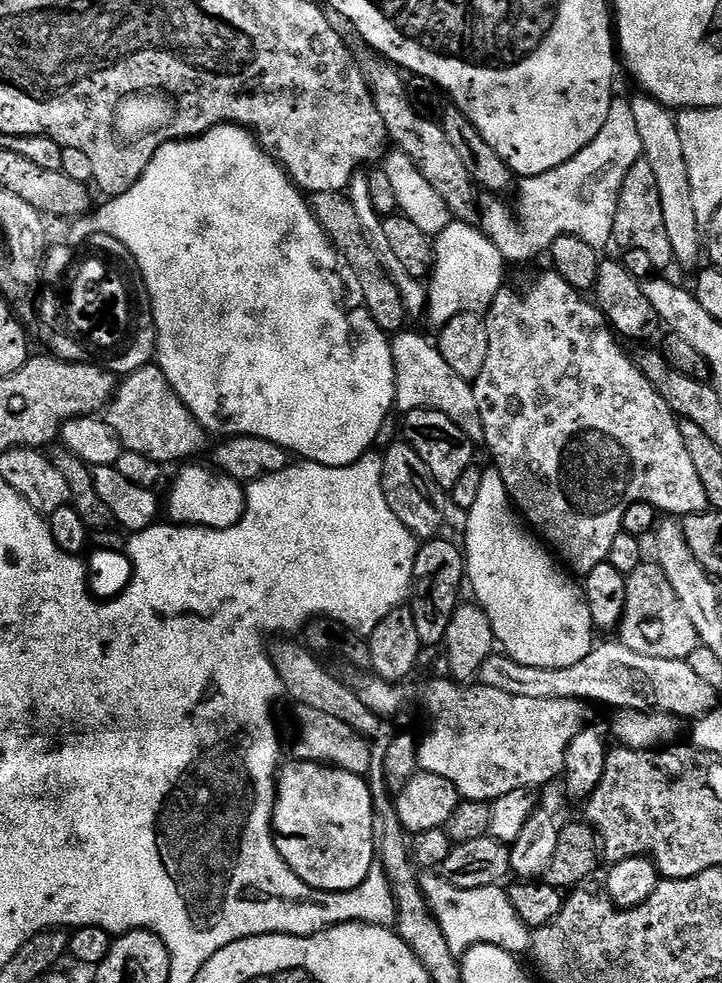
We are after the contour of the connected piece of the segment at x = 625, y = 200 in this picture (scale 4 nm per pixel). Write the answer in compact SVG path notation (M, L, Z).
M641 158L630 166L626 178L622 182L622 190L618 198L618 210L614 214L614 230L612 239L617 249L637 248L643 250L654 262L657 270L673 267L674 257L670 250L670 238L666 238L666 222L662 222L662 202L658 186L654 182L654 170L650 162Z

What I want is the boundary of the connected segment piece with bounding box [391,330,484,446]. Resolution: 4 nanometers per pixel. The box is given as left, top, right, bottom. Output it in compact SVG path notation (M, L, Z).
M405 330L395 333L391 341L396 375L395 411L403 414L410 410L438 410L438 414L446 414L446 418L450 418L450 422L454 422L462 434L470 437L473 445L483 445L482 418L478 414L478 398L474 398L472 384L458 378L458 374L450 370L439 347L433 341L431 344L426 337Z

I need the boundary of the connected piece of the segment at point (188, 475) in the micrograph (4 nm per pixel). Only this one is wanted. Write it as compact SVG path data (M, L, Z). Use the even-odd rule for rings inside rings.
M192 462L176 476L172 489L168 492L168 504L166 500L167 519L177 526L195 526L197 528L229 528L234 526L244 516L244 501L246 499L245 489L237 480L230 480L227 476L211 467L203 468L202 465Z

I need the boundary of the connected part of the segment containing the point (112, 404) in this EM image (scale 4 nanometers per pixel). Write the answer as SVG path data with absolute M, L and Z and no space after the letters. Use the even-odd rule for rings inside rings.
M155 363L125 375L119 381L106 409L106 421L114 428L123 447L134 454L142 454L142 458L188 462L199 457L196 455L204 448L206 433L203 426L196 421L194 414L190 414L182 398L178 398L168 384L166 374L162 374Z

